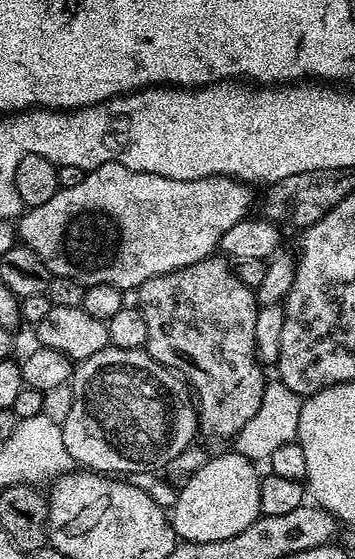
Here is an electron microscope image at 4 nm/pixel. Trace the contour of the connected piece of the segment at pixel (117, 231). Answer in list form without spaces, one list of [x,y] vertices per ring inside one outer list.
[[[108,162],[107,164],[102,164],[99,168],[89,169],[84,182],[80,182],[76,186],[59,188],[58,193],[49,202],[44,202],[44,206],[36,206],[29,209],[21,217],[17,230],[21,243],[36,254],[40,254],[40,258],[48,266],[51,276],[76,278],[76,282],[87,286],[91,284],[107,284],[123,290],[129,290],[129,288],[130,290],[137,290],[141,284],[148,282],[148,278],[156,278],[169,272],[175,272],[184,266],[192,266],[196,262],[206,259],[207,256],[215,255],[216,249],[221,245],[224,233],[232,230],[232,226],[236,226],[236,222],[247,219],[251,215],[250,203],[253,202],[254,196],[250,193],[250,190],[252,188],[249,183],[235,180],[233,176],[209,176],[199,180],[177,180],[176,178],[164,178],[160,174],[152,174],[151,172],[128,170],[128,166],[120,166],[116,162]]]

